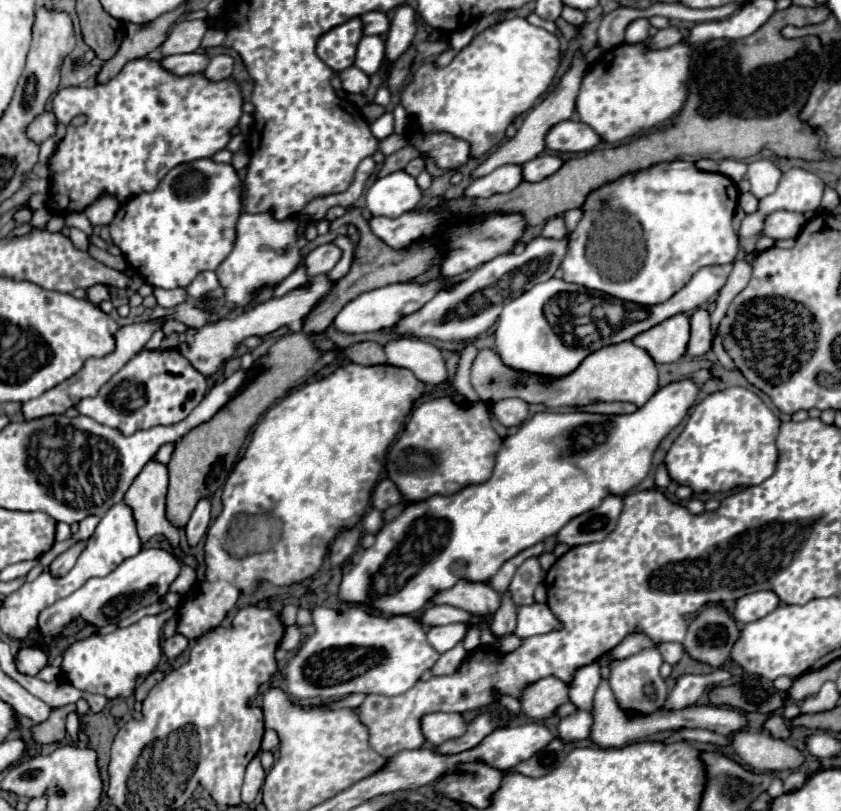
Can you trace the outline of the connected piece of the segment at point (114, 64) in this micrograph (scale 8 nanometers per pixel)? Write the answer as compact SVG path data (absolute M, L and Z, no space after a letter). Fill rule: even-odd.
M181 4L177 10L167 12L163 16L159 16L157 20L149 22L149 24L129 24L127 26L127 36L119 48L119 52L107 60L97 76L97 84L107 84L113 76L117 76L117 72L121 72L121 68L137 58L145 58L149 52L153 52L155 48L159 48L165 38L167 38L167 30L175 24L175 20L185 12L185 4Z

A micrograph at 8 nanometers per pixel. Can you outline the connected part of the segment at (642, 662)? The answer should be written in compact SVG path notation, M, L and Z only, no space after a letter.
M641 650L639 654L625 658L625 660L611 658L611 654L607 652L603 658L609 658L609 684L615 692L621 708L647 714L647 712L653 712L665 704L669 692L667 692L667 682L659 674L663 658L657 650Z

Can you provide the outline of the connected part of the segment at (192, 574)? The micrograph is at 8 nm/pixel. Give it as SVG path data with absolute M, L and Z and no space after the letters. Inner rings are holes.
M179 555L178 557L181 560L181 572L173 584L171 584L169 591L184 595L197 581L197 574L194 569L183 562Z

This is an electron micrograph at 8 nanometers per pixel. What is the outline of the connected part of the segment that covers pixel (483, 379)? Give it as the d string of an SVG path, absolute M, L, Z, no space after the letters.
M633 342L605 346L589 354L575 372L563 378L547 378L547 376L535 376L535 374L511 370L501 362L501 358L493 350L485 348L473 360L471 384L477 396L487 404L515 396L529 404L545 404L551 408L557 408L557 406L573 408L573 406L585 406L591 402L615 402L615 400L643 406L659 388L657 364L649 356L649 352L635 346Z

